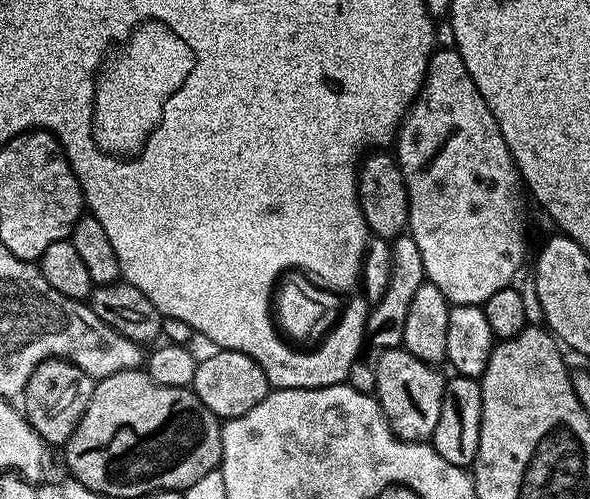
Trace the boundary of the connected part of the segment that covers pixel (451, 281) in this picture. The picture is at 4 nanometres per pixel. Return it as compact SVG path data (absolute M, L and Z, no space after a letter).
M440 47L431 55L423 89L399 125L393 141L393 155L407 187L407 226L413 242L417 242L417 250L421 250L426 283L437 286L452 306L481 306L493 298L497 290L512 287L527 256L527 228L523 225L522 210L515 205L515 187L520 187L521 177L485 98L481 98L469 70L465 70L465 62L461 62L454 47Z

